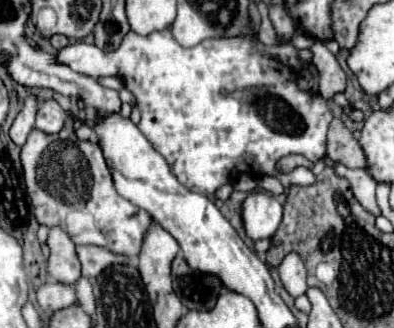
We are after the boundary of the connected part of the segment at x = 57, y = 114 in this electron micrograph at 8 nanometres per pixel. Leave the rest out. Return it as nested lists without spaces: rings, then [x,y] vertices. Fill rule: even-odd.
[[[43,101],[37,111],[37,129],[43,133],[59,133],[65,125],[65,111],[59,107],[57,101]]]

